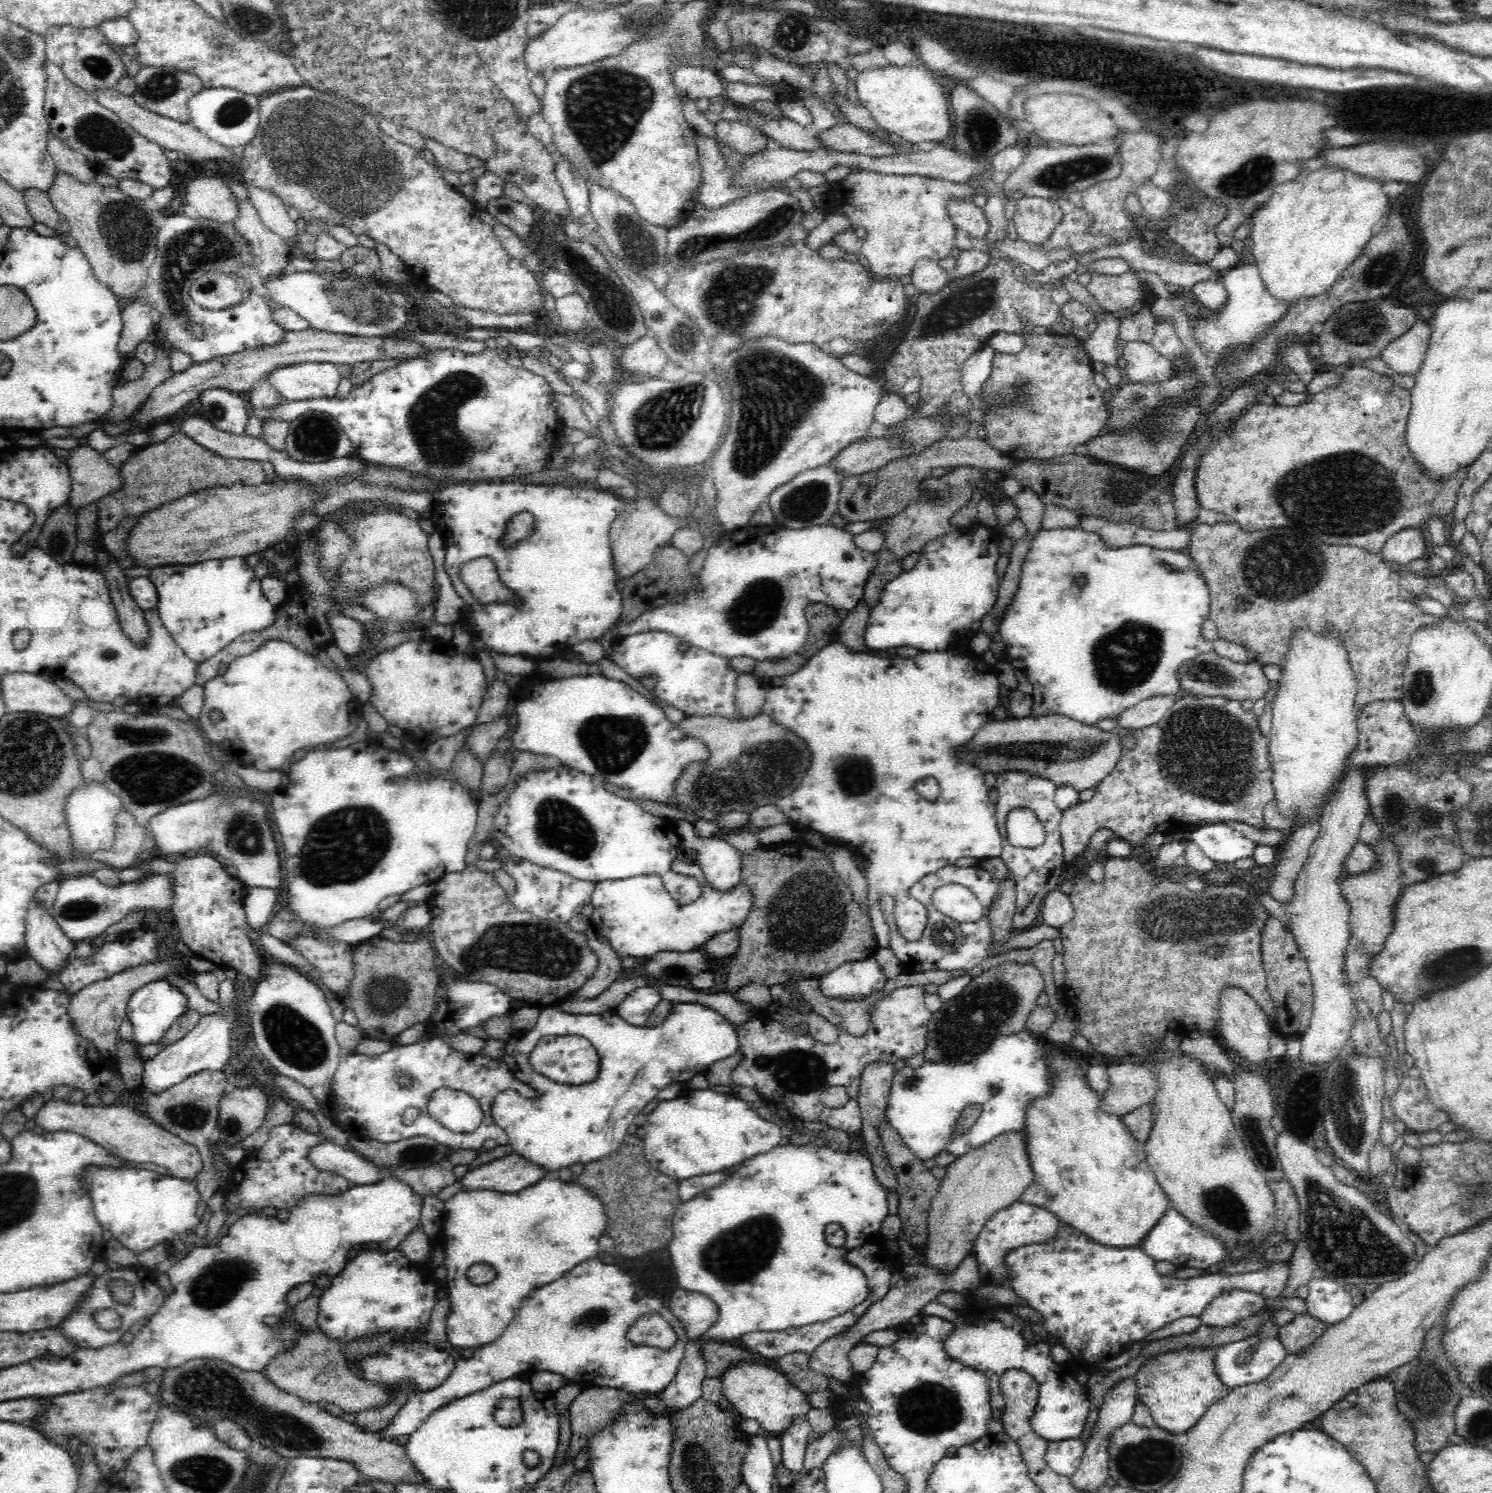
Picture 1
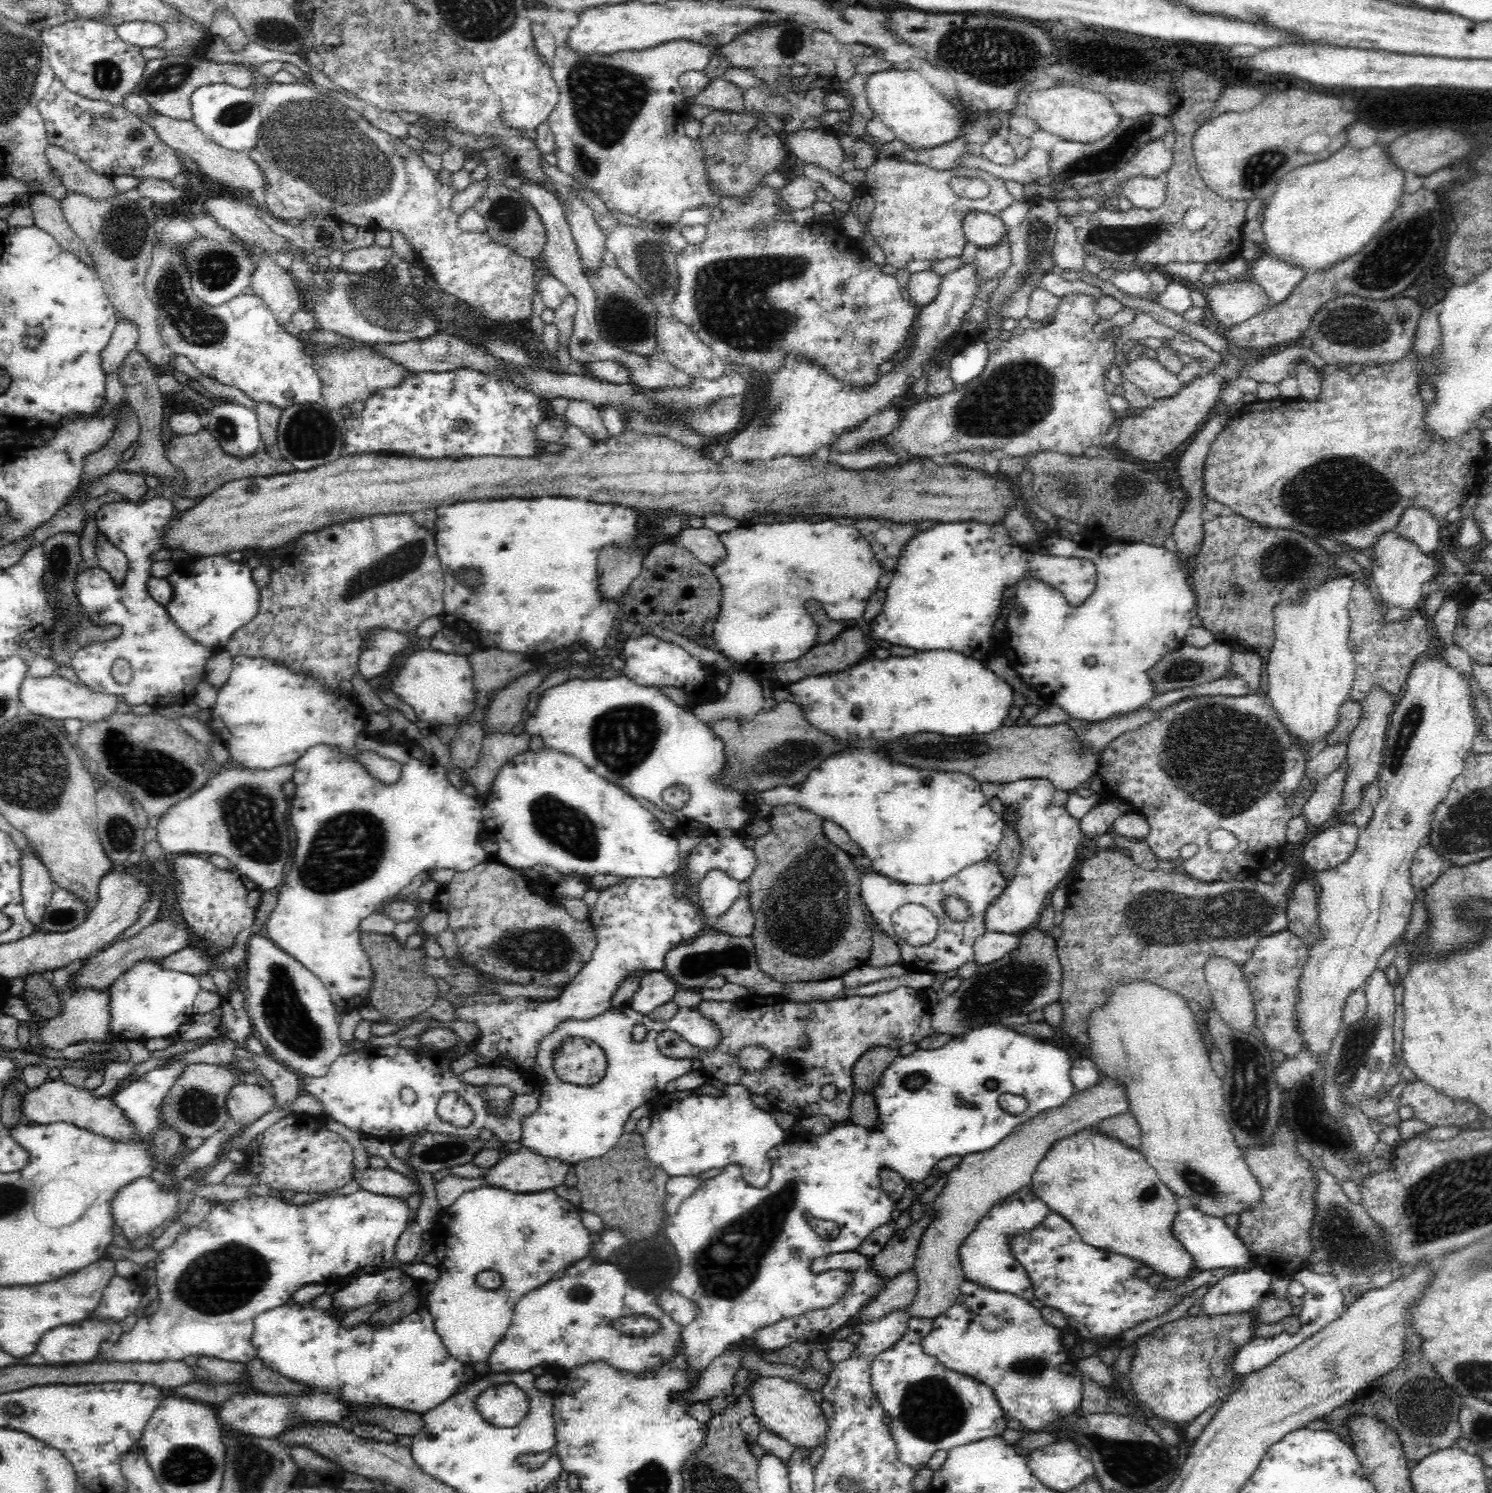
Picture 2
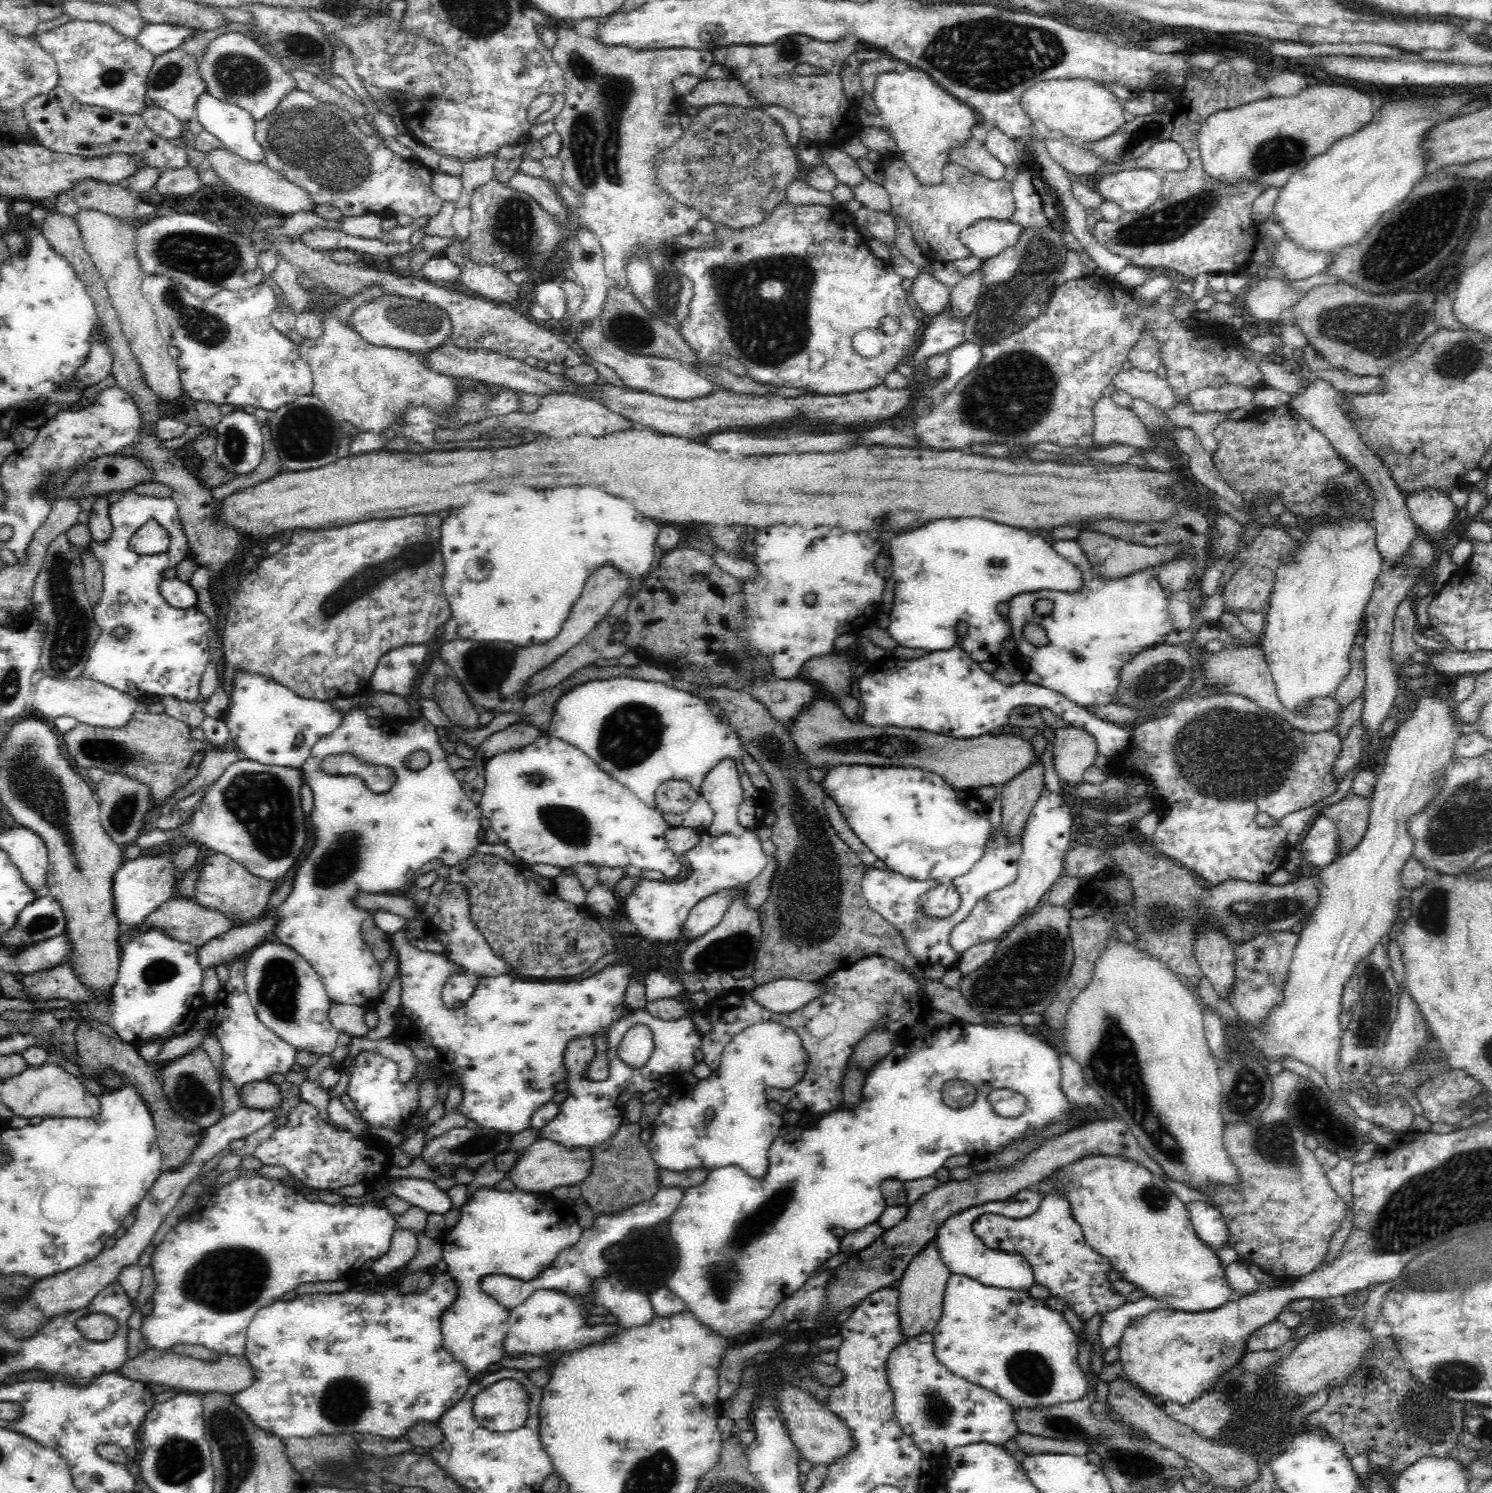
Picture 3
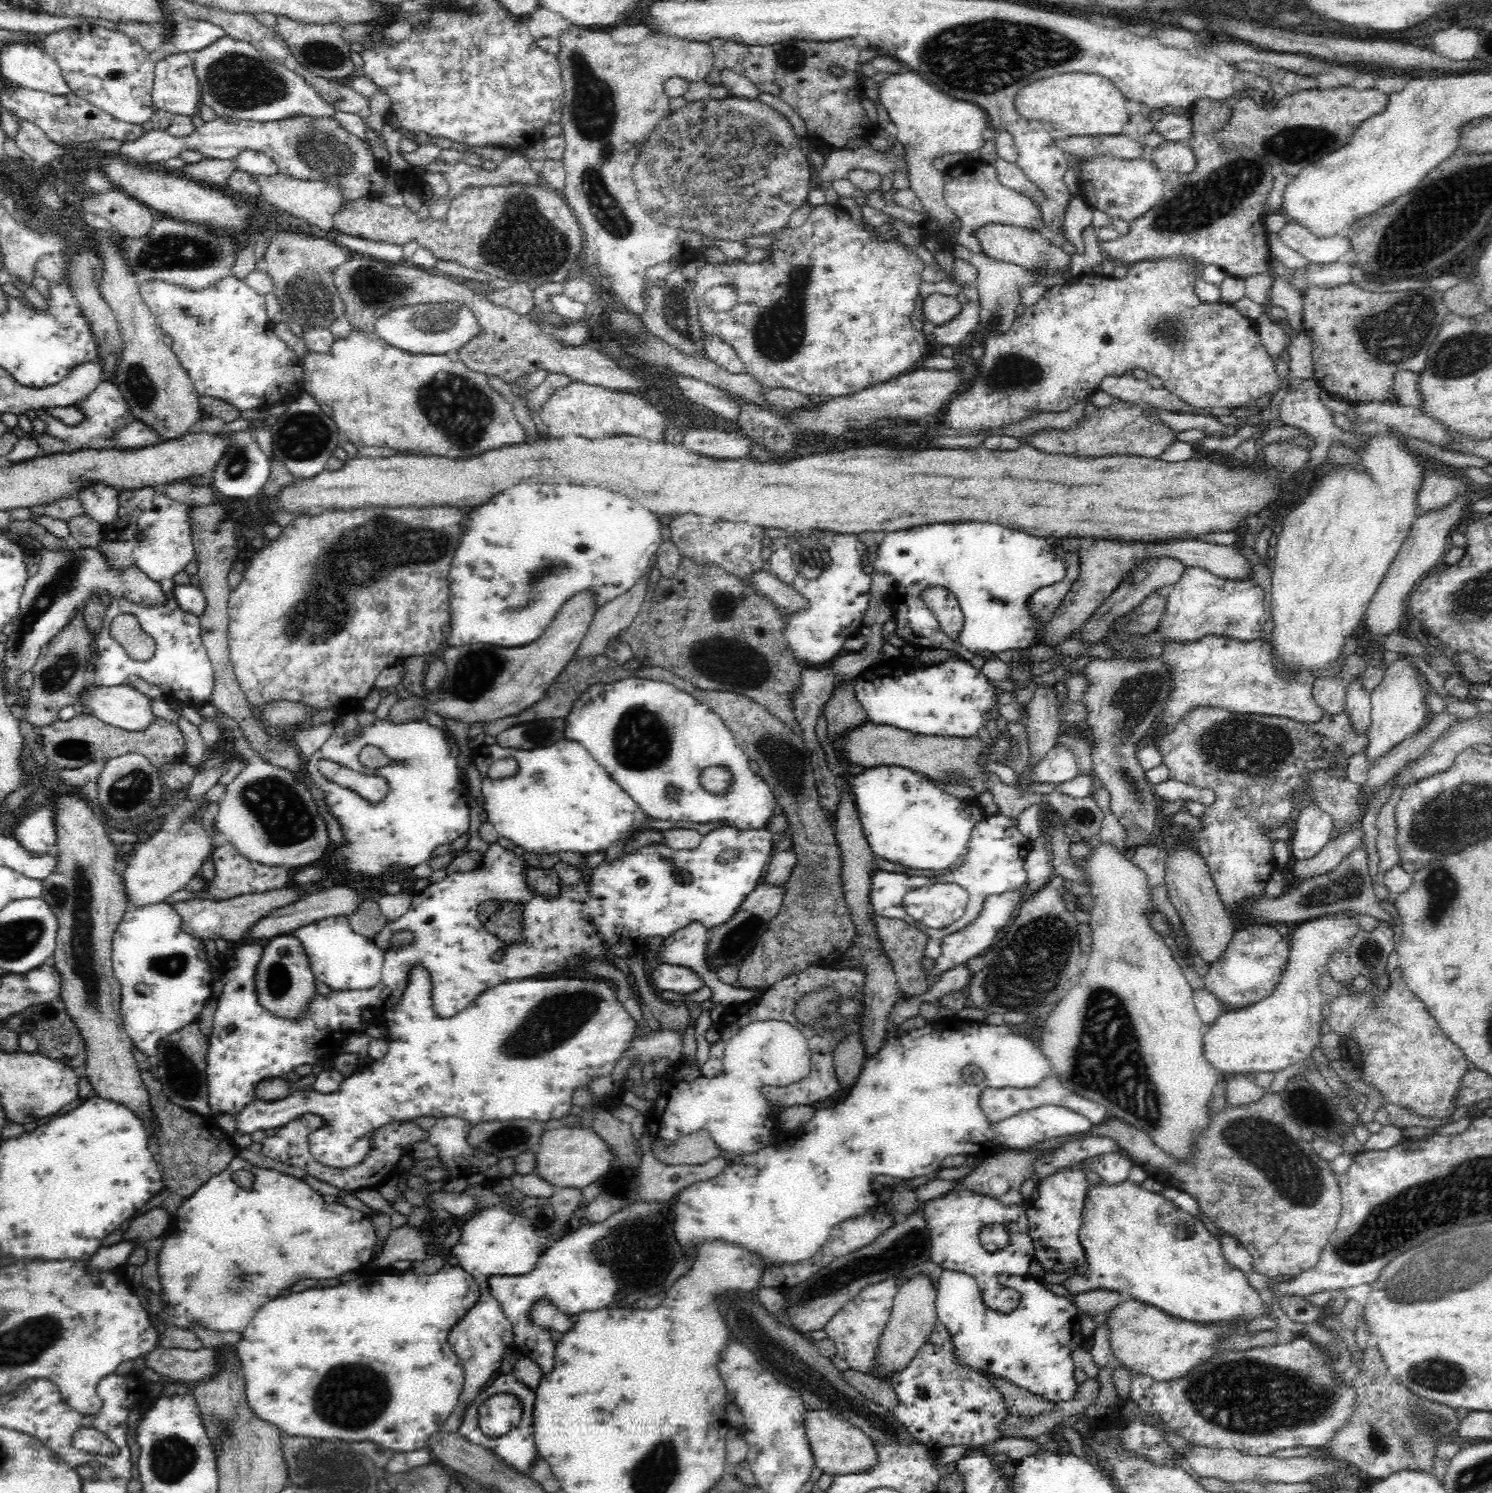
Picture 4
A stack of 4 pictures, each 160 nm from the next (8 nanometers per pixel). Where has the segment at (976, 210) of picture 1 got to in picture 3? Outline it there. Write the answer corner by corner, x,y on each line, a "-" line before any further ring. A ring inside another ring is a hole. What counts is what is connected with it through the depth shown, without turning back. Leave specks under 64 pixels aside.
983,219
962,230
959,237
972,255
986,261
1000,254
1004,248
1014,246
1022,229
1008,219

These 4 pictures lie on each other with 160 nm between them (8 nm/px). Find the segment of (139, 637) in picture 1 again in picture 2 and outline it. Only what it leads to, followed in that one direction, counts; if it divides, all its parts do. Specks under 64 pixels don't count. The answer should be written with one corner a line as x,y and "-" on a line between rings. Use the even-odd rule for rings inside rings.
99,535
96,543
96,554
97,566
102,567
112,577
112,581
116,582
116,585
123,586
129,563
124,552
114,547
109,539

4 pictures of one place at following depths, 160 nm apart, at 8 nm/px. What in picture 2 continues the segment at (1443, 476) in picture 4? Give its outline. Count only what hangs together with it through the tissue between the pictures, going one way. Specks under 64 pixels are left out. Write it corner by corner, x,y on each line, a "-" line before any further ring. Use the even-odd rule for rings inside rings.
1408,507
1401,516
1396,533
1400,539
1404,539
1416,546
1424,554
1430,554
1439,546
1440,527
1443,522
1436,521
1426,509
1420,507

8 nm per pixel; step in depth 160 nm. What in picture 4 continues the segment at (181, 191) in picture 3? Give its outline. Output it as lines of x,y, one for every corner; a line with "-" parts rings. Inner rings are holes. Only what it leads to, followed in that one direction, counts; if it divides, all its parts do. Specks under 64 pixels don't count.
206,159
193,164
186,163
181,170
182,175
188,175
196,183
206,182
224,187
226,179
236,171
235,160

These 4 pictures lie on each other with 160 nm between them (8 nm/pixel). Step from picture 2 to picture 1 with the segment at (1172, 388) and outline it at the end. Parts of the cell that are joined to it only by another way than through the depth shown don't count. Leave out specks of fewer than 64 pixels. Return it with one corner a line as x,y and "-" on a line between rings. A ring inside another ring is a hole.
1126,342
1120,352
1126,361
1126,381
1163,382
1173,376
1174,362
1161,356
1151,343

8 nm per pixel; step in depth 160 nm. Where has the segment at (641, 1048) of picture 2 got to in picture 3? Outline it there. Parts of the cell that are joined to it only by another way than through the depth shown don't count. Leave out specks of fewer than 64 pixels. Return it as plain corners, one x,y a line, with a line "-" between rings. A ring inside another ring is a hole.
630,1009
630,1014
620,1016
619,1020
608,1026
606,1038
607,1057
609,1058
609,1074
602,1082
591,1082
586,1079
586,1064
592,1060
595,1045
593,1034
584,1034
584,1037
572,1038
564,1046
562,1061
564,1061
564,1080
568,1089
563,1094
563,1100
558,1104
558,1114
546,1122
536,1132
536,1140
552,1139
558,1145
568,1149
590,1149
598,1143
607,1141
615,1135
619,1126
625,1123
625,1106
640,1093
641,1096
653,1088
660,1089
669,1085
684,1072
691,1070
695,1065
694,1052
700,1048
703,1034
696,1028
688,1013
677,1016
674,1020
665,1021
653,1017
646,1009
-
645,1024
652,1031
654,1048
650,1058
640,1068
628,1066
618,1056
618,1044
628,1032
629,1027

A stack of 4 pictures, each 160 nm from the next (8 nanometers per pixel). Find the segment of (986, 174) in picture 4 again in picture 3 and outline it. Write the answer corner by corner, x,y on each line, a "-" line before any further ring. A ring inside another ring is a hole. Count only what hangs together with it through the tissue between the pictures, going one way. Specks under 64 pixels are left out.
899,156
896,158
892,158
892,160
882,160
882,162
877,162
877,167
882,174
882,187
888,191
888,196
890,197
890,215
892,216
894,223
896,224
898,222
905,222
906,225
909,227
909,229
912,232
912,237
914,242
916,243
916,246
921,249
922,254
930,259
930,260
937,260
937,261
953,261
956,262
960,259
968,258
968,256
971,255
971,250
968,250
967,246
964,246
964,243
960,240
959,234
964,230
965,228
968,228
969,226
972,226
974,222
980,221
983,219
993,219
993,220
1006,220
1008,218
1012,217
1012,214
1014,214
1014,208
1015,208
1015,202
1013,197
1013,192
1011,191
1011,177
1007,177
1000,180
990,180
989,178
986,178
984,175
978,175
974,172
971,172
970,170
967,170
966,168
963,168
962,166
957,166
956,164
946,164
945,168
942,170
942,180
940,184
936,184
934,186
924,186
921,184
919,180
917,180
916,175
914,175
914,171
908,167
908,163
900,158

